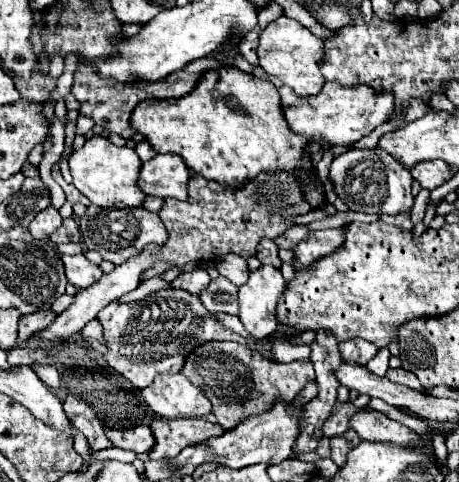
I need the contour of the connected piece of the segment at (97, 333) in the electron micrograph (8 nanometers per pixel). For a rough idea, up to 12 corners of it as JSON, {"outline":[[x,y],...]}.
{"outline":[[97,318],[81,331],[83,339],[93,338],[106,346]]}

